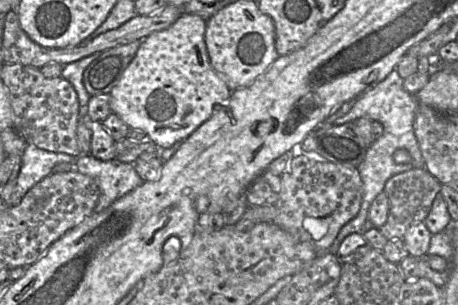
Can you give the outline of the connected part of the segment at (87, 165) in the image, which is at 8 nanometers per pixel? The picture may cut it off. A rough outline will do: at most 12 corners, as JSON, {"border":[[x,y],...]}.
{"border":[[76,159],[76,170],[94,178],[99,213],[141,185],[133,164]]}

